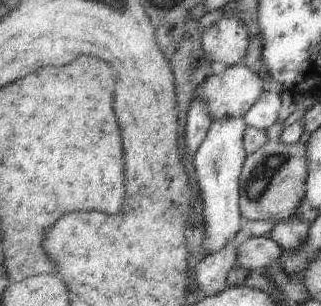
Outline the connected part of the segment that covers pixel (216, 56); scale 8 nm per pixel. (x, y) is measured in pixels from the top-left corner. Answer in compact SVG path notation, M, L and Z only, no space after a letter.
M223 17L206 28L200 38L200 46L208 62L218 62L227 67L239 65L240 60L246 56L250 36L246 26L234 18Z

